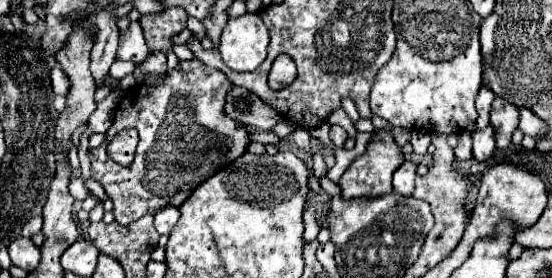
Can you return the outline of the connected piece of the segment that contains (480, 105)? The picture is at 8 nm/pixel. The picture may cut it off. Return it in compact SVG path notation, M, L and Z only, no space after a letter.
M486 86L480 88L475 101L478 112L478 118L475 122L477 130L483 130L489 124L489 112L495 96Z

